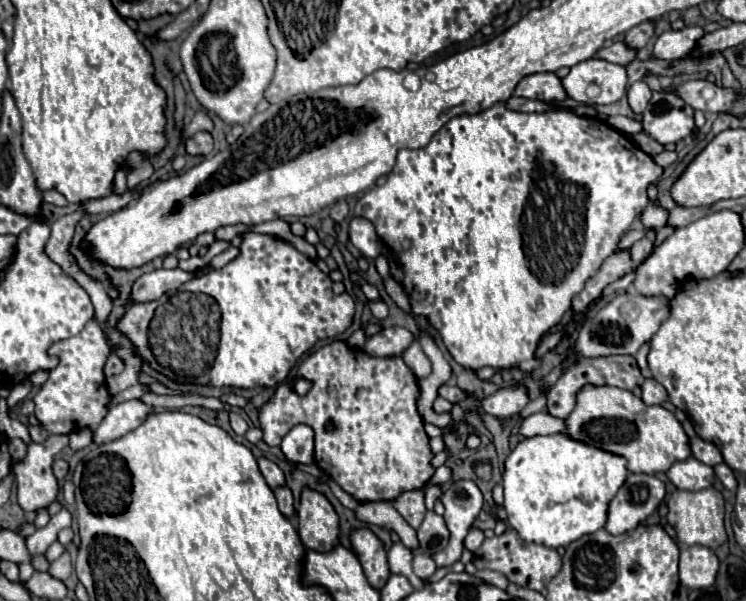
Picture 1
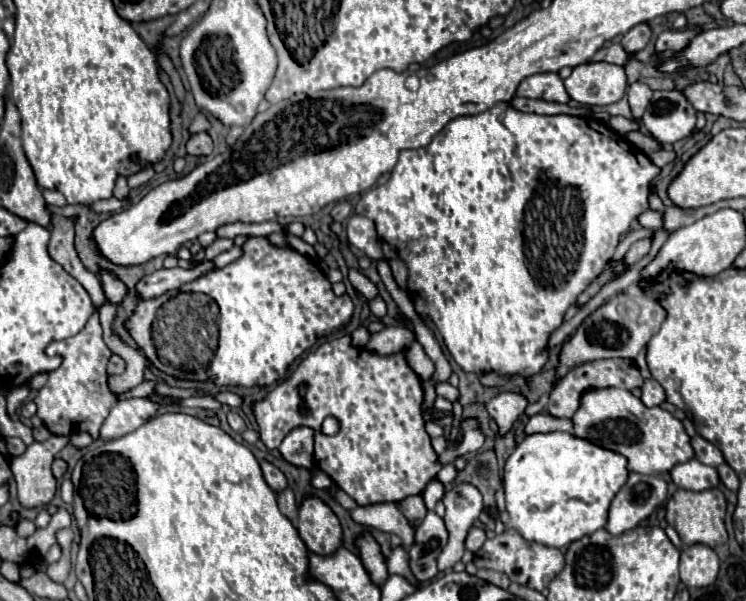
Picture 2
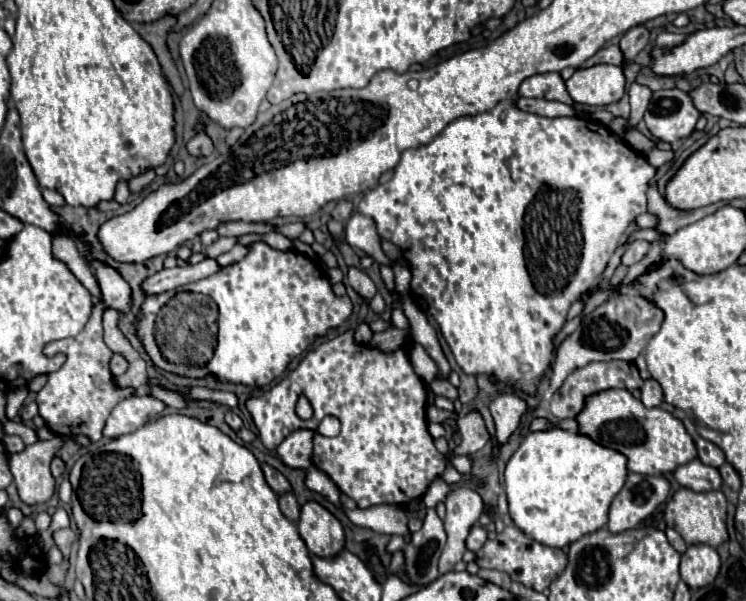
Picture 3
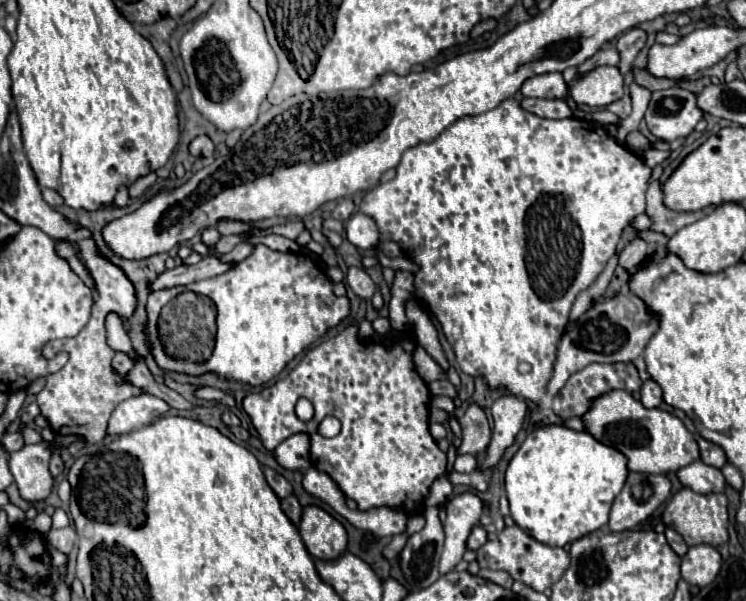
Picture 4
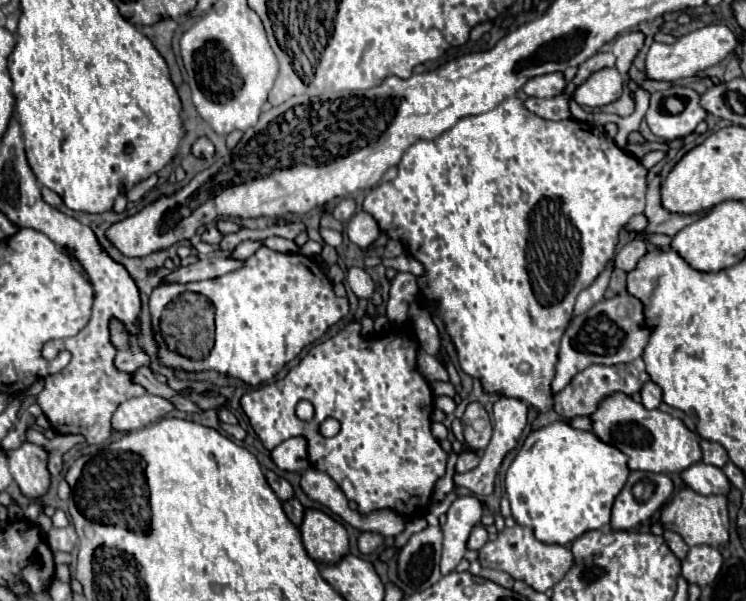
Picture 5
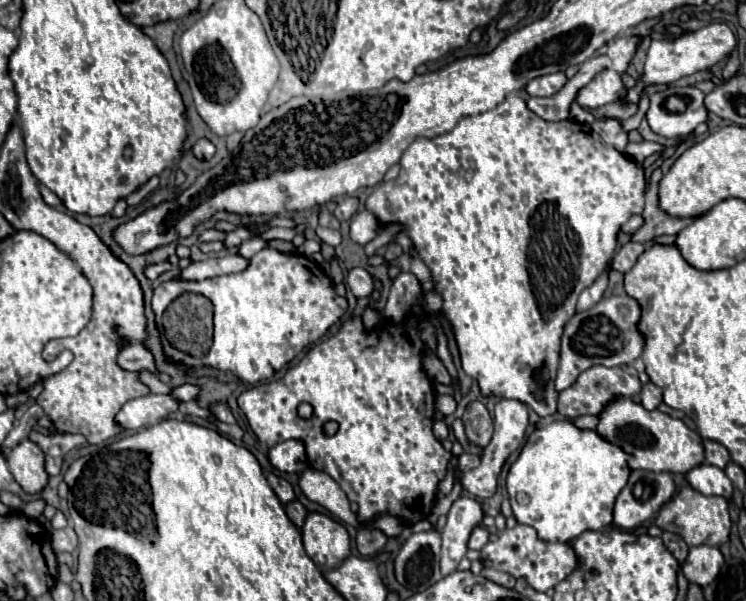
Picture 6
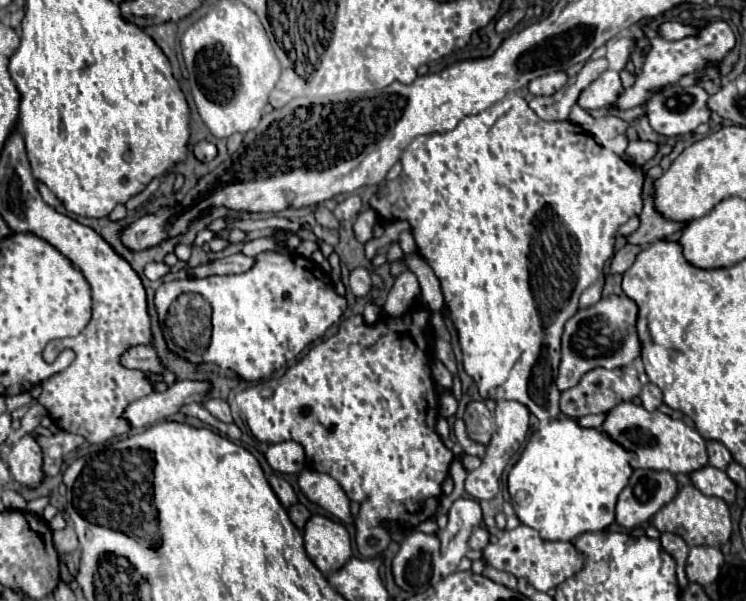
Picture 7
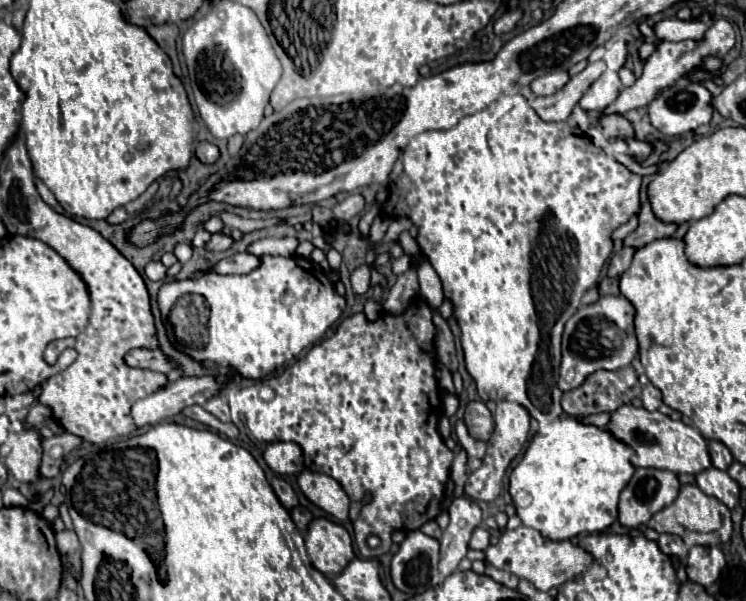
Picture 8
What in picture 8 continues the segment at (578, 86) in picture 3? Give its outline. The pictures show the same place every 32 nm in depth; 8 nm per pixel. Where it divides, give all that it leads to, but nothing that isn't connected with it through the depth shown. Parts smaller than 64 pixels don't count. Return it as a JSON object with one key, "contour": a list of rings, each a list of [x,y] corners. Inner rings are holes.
{"contour":[[[606,70],[580,98],[580,106],[590,112],[590,110],[604,110],[608,104],[612,104],[622,90],[622,82],[618,78],[618,72]]]}

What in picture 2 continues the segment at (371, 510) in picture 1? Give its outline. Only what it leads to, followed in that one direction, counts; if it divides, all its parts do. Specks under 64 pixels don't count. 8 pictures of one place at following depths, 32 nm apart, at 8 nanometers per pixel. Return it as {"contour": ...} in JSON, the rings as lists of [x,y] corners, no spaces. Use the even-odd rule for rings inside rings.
{"contour":[[[368,504],[368,508],[358,506],[352,510],[352,518],[358,524],[372,526],[388,534],[398,534],[406,548],[415,543],[414,528],[408,528],[408,520],[400,514],[396,504]]]}

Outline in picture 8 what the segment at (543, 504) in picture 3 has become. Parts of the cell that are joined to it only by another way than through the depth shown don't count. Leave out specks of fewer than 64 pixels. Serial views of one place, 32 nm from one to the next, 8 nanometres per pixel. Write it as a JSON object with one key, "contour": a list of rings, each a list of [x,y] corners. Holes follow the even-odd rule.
{"contour":[[[572,416],[554,418],[552,422],[534,419],[538,421],[539,428],[532,436],[522,460],[510,472],[508,488],[512,500],[520,490],[524,490],[530,496],[530,502],[520,502],[520,506],[516,506],[516,514],[520,516],[524,526],[538,530],[544,538],[550,540],[570,540],[578,534],[590,534],[608,528],[618,516],[618,496],[634,474],[634,466],[630,464],[632,450],[620,440],[616,440],[608,430],[584,426],[580,420]]]}

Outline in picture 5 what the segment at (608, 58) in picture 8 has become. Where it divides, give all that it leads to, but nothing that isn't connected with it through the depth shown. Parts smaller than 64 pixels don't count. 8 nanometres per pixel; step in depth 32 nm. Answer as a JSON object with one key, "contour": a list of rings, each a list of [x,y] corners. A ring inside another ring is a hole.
{"contour":[[[626,32],[626,34],[618,36],[616,42],[610,42],[608,48],[610,48],[610,52],[616,56],[614,68],[616,68],[622,76],[628,74],[634,56],[638,54],[638,50],[640,50],[642,44],[644,44],[644,38],[646,38],[646,36],[644,36],[642,32]]]}

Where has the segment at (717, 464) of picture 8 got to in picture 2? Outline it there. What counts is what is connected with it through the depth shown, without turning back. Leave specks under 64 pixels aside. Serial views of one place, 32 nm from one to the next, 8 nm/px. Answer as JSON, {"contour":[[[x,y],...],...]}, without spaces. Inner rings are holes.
{"contour":[[[694,436],[692,438],[692,448],[694,448],[694,458],[700,460],[702,464],[708,464],[708,466],[720,466],[724,462],[724,456],[722,452],[708,440],[700,438],[700,436]]]}

